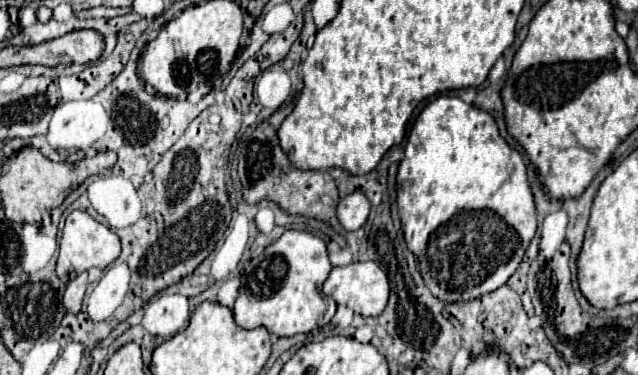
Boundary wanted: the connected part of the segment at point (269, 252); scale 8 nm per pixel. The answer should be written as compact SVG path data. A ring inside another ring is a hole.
M287 230L263 250L257 266L249 262L243 268L241 288L233 308L235 322L241 328L265 326L275 336L295 336L307 334L313 328L323 328L337 308L335 300L327 298L321 290L329 270L327 246L321 238L301 230Z

